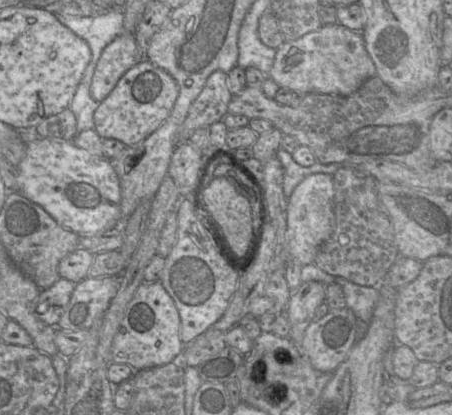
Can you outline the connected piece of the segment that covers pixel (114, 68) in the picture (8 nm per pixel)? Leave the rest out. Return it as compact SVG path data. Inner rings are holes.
M123 32L118 35L103 49L98 59L90 86L92 98L102 102L123 74L143 59L134 34Z

